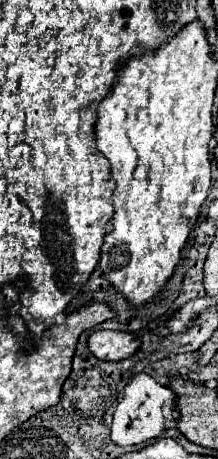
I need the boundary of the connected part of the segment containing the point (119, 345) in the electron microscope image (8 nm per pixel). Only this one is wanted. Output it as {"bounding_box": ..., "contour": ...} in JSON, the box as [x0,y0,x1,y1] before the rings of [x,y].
{"bounding_box":[87,330,139,360],"contour":[[[95,330],[87,338],[87,348],[91,354],[95,354],[99,360],[123,360],[129,358],[137,346],[139,338],[129,332],[117,332],[117,330]]]}

